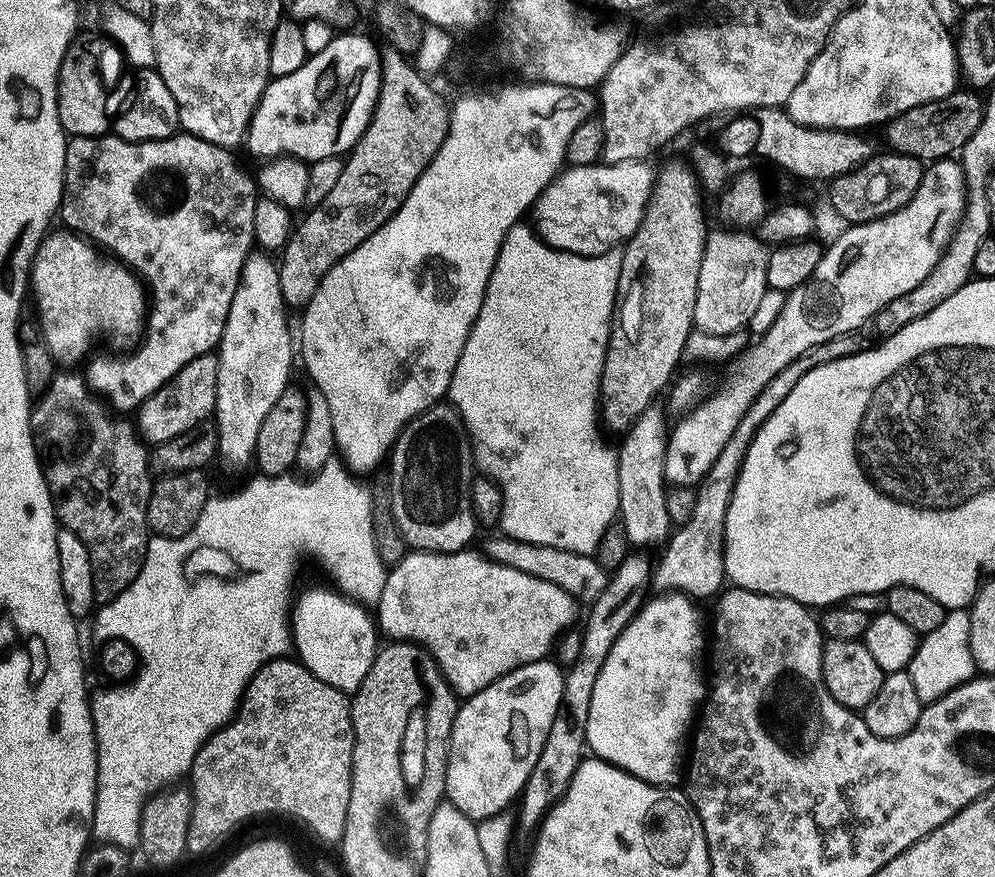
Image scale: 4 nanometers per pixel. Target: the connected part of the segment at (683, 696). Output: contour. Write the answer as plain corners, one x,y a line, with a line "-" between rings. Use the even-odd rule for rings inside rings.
677,592
669,593
667,595
659,595
658,597
654,598
654,601
652,601
652,599
651,599
641,609
641,612
636,617
636,619
634,619
632,621
631,626
628,627
627,630
625,630
622,635
620,635
620,638
619,638
618,642
615,643
614,647
612,647
610,658
607,659
606,666
603,667
602,674
599,675
598,683
594,688
594,699
591,702
591,706
590,706
590,721
588,721
588,723
587,723
587,738
588,738
587,747
591,750
591,753
597,759
604,760
608,764
612,764
616,768
620,768
624,772
629,773
632,777
636,777
640,781
644,781
647,784
654,785
654,786
659,787
659,788
677,787
679,785
679,783
678,783
679,780
681,783
681,780
683,779
683,776
684,776
684,773
686,770
685,765
684,765
684,761
682,762
682,756
684,754
684,757
685,757
685,754
686,754
686,752
683,752
684,744
686,742
685,738
686,738
687,734
689,737
689,734
691,733
691,730
693,729
697,714
699,713
700,707
703,705
703,702
706,698
706,684
705,684
705,681
703,684
702,676
698,670
698,664
700,662
700,654
703,652
703,650
705,653
705,650
706,650
706,636
705,636
705,640
704,640
704,628
702,626
702,618
700,616
699,610
694,606
697,606
697,605
695,604
695,601
693,599
690,599
688,596
686,596
682,593
677,593

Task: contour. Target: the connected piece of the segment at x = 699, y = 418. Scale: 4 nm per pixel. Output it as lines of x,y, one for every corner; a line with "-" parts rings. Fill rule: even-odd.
955,159
937,160
925,171
924,181
918,194
905,208
898,210
892,216
869,224
845,227
845,232
832,245
827,245
822,262
818,262
818,270
814,270
812,277
793,292
787,293
782,314
778,314
778,322
774,322
774,326
770,326
768,333
759,337
739,357
740,372
734,373
713,396
711,393
707,399
697,404
681,419
684,421
677,428
675,425
668,442
665,481
669,485
677,484
680,488
695,489
702,485
714,470
718,458
734,438
734,434
742,426
743,420
749,416
756,400
783,371
816,347
830,343
832,340
847,338
846,336
858,331
863,324
871,325
878,313
886,306
890,306
890,302
918,290
918,286
922,286
922,282
930,278
930,274
944,256
944,251
950,246
967,208
968,180
964,176
963,163

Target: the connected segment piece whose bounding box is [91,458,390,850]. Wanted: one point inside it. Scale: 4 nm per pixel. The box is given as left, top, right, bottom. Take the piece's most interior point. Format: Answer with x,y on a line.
206,612

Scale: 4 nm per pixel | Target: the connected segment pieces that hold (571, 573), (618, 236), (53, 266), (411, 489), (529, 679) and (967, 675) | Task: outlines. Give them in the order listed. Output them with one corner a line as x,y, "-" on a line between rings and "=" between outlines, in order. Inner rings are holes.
497,537
488,539
482,547
485,558
493,564
538,577
540,581
550,582
566,590
581,603
595,603
608,588
610,574
595,561
595,557
578,555
554,547
538,547
536,544
523,543
512,537
=
635,160
621,164
603,162
589,168
569,167
561,171
536,202
534,209
534,227
544,243
559,252
569,252
575,256
604,256
606,253
627,245
642,226
648,212
648,203
652,201
652,192
656,188
657,173
652,172
653,165
=
67,230
59,231
53,231
38,250
36,261
32,264
30,296
36,299
34,312
39,319
44,341
52,351
52,357
64,365
78,363
99,336
109,336
112,340
139,337
145,331
150,315
150,300
145,285
131,268
115,259
105,258
89,241
=
441,402
406,425
390,455
393,516
407,547
417,552
451,554
463,552
476,536
476,508
472,505
472,479
478,476
472,439
460,413
451,403
=
539,660
503,676
477,696
469,696
461,703
448,747
446,800
451,807
460,810
471,821
492,822
503,817
500,815
519,801
534,766
538,766
538,758
542,758
554,718
558,718
560,707
564,704
565,679
559,663
=
952,610
935,630
921,639
920,648
907,672
914,678
914,690
918,690
918,698
925,706
935,704
977,675
978,669
970,646
971,625
972,618
967,611

